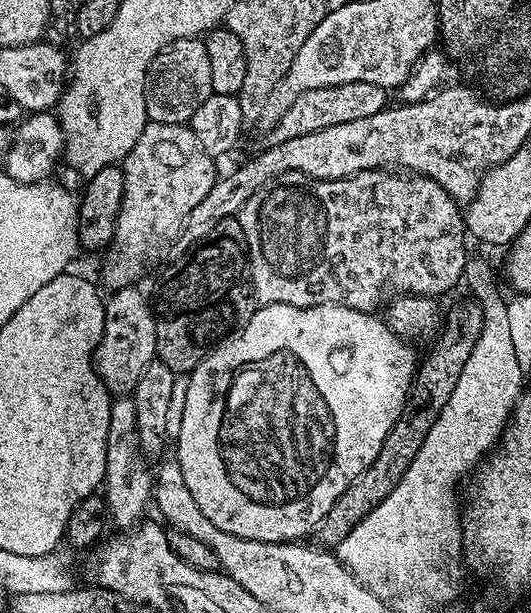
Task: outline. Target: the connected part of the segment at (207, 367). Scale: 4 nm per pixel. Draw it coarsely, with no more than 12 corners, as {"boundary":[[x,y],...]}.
{"boundary":[[263,304],[174,457],[221,532],[297,542],[377,459],[415,350]]}

